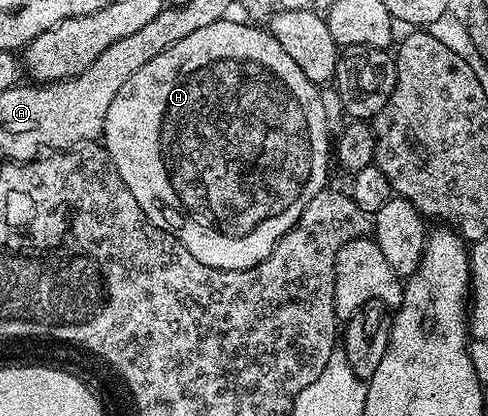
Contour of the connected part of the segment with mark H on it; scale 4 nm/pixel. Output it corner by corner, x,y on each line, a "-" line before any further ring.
233,17
204,25
204,29
196,29
196,33
184,37
184,41
176,41
171,47
166,47
164,53
152,57
148,65
136,69
136,73
124,81
124,89
116,93
112,106
108,108
101,138
124,185
132,189
132,197
140,201
140,209
144,209
146,216
160,229
179,239
184,249
196,257
196,261
229,271
254,267
270,256
280,237
291,231
304,209
308,209
308,201
312,201
312,197
327,186
326,174
330,171
330,163
332,167
332,128
324,117
319,88
308,81
304,73
300,73
300,65
296,65
296,61
284,53
284,45
280,45
269,30
262,28
261,31
250,23
237,23

